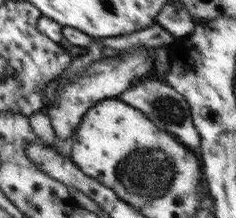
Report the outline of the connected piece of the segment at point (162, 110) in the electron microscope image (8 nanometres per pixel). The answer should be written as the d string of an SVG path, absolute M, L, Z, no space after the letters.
M139 80L135 82L125 93L119 97L121 101L129 101L129 105L137 105L137 109L141 109L141 113L146 114L161 129L173 133L174 136L180 137L189 149L194 149L197 153L200 151L200 132L194 123L191 123L191 114L189 113L189 105L187 99L180 91L175 91L173 86L161 85L159 81Z

